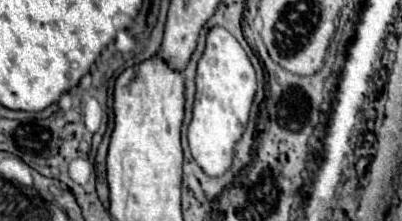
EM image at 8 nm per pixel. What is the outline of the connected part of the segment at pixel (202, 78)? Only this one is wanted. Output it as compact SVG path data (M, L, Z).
M213 25L207 33L207 45L197 63L195 83L197 93L193 119L187 129L189 149L207 175L223 175L231 165L233 145L245 131L257 83L255 69L251 67L247 53L227 29L221 29L221 25Z

